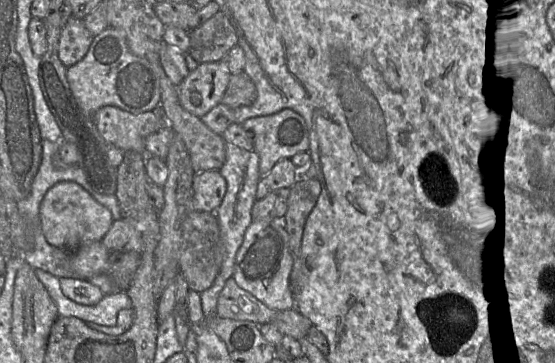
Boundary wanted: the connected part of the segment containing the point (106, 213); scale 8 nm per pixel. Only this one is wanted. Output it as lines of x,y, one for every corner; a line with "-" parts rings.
72,181
59,182
47,191
40,205
39,216
46,241
55,248
71,253
85,244
101,241
114,221
108,208

